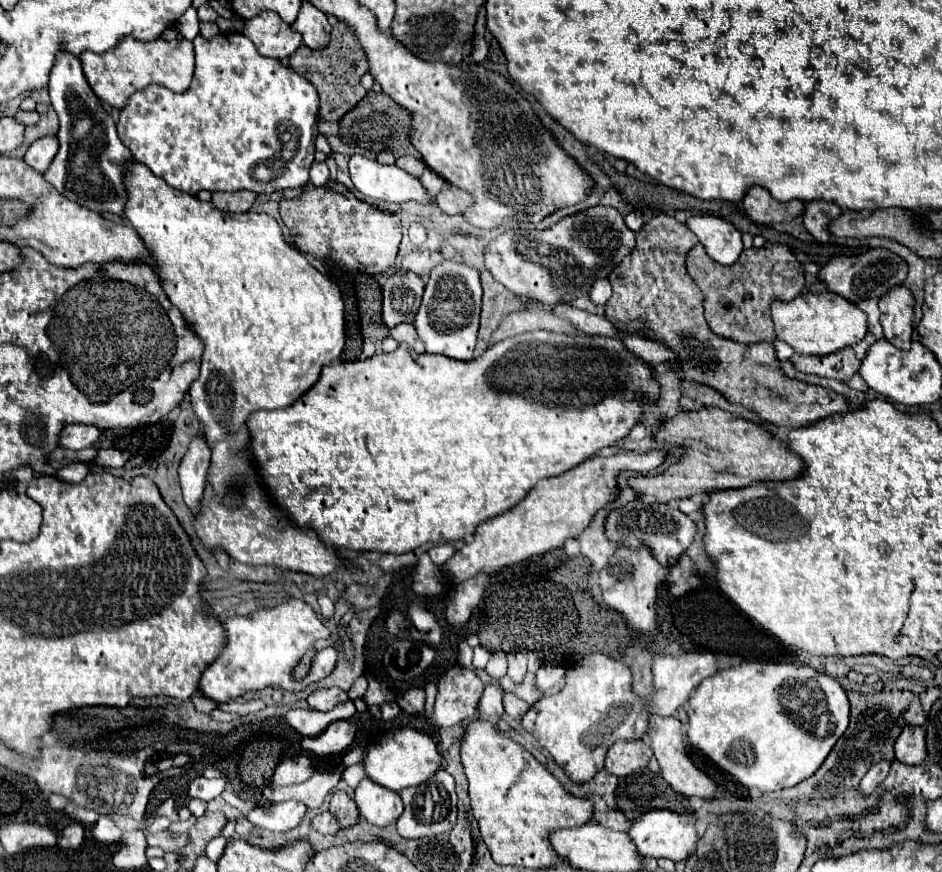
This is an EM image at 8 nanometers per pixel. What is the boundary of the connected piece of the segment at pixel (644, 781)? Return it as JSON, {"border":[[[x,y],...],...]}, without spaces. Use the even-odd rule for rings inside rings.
{"border":[[[648,769],[620,779],[616,789],[616,805],[630,821],[652,809],[670,809],[682,813],[686,803],[688,799],[676,793],[660,773],[652,773]]]}

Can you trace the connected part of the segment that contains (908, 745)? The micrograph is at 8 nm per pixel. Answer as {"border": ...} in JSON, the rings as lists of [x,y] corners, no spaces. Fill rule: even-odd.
{"border":[[[906,725],[894,745],[896,759],[906,765],[920,765],[926,757],[926,733],[922,727]]]}

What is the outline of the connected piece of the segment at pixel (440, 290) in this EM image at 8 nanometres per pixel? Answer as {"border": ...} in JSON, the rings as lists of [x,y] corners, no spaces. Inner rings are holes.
{"border":[[[444,261],[436,265],[426,283],[424,299],[414,321],[420,339],[426,343],[426,353],[440,353],[452,359],[470,361],[476,347],[480,305],[482,289],[476,269],[454,261]]]}

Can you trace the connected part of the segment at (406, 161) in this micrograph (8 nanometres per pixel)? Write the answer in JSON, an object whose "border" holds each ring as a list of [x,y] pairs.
{"border":[[[402,156],[396,160],[395,165],[418,179],[421,178],[426,169],[425,163],[415,157],[406,158],[406,156]]]}

